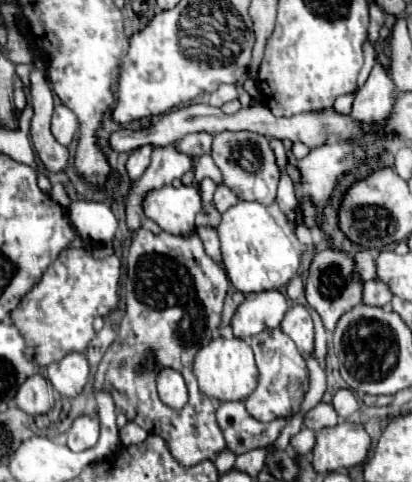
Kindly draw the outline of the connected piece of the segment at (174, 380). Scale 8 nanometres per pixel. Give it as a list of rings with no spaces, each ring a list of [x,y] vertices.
[[[165,367],[159,377],[157,377],[157,391],[159,391],[159,399],[175,409],[185,407],[187,403],[187,385],[183,381],[183,377],[179,375],[179,371]]]

